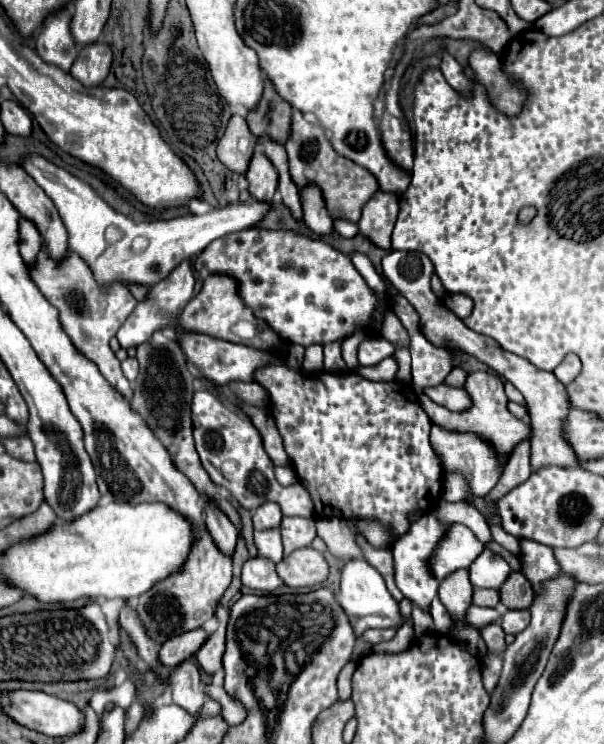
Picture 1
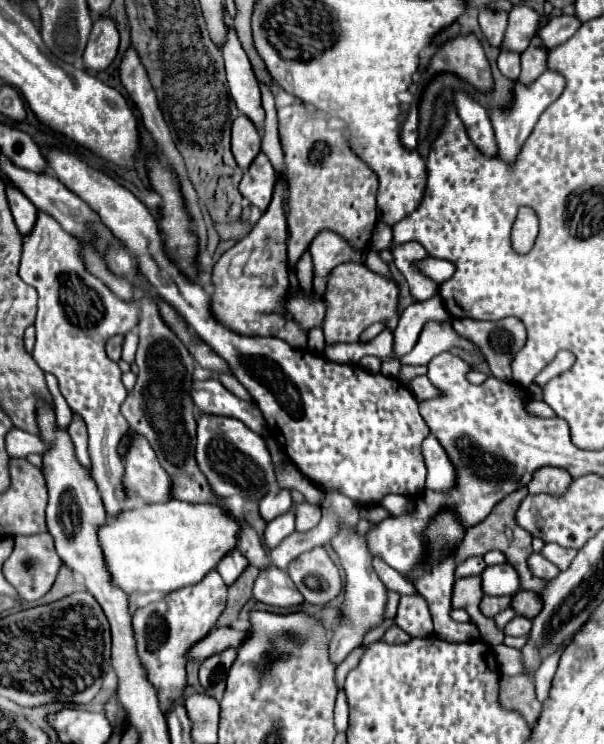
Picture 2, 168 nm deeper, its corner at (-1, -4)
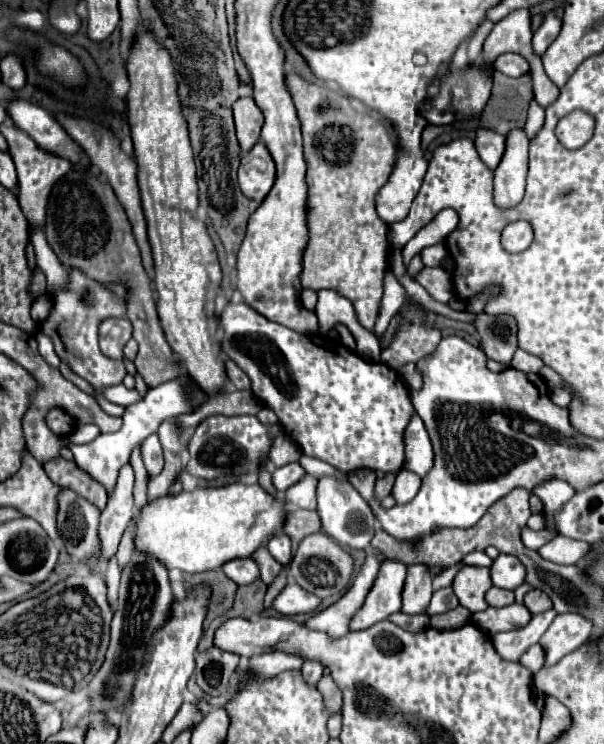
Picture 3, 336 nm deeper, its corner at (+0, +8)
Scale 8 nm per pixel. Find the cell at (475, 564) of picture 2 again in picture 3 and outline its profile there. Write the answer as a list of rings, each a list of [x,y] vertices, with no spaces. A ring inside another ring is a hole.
[[[470,552],[464,556],[464,564],[472,564],[472,566],[490,566],[492,558],[486,556],[486,552]]]

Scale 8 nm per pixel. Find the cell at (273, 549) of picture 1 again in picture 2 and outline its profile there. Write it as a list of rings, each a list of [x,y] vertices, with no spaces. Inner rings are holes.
[[[289,510],[289,512],[285,512],[283,516],[277,516],[275,520],[271,520],[271,522],[267,524],[265,536],[263,536],[265,546],[273,550],[283,538],[287,538],[287,536],[293,534],[293,532],[295,532],[295,516],[293,516],[293,512]]]

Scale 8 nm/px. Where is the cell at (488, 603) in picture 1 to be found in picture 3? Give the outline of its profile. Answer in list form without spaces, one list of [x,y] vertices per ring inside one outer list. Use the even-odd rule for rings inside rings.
[[[492,586],[492,588],[486,592],[486,602],[488,602],[490,606],[498,606],[498,608],[510,606],[510,604],[514,604],[514,592]]]

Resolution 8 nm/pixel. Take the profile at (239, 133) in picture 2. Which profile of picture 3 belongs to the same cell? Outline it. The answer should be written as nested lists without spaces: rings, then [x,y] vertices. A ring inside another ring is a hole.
[[[250,96],[240,98],[234,102],[234,120],[236,120],[236,136],[240,148],[248,152],[260,140],[260,130],[264,124],[262,110]]]

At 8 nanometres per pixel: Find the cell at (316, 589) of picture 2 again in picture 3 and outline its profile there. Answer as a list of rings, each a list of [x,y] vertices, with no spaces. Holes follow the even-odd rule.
[[[316,532],[316,534],[306,536],[300,542],[300,546],[296,550],[296,556],[292,560],[292,566],[290,566],[292,578],[304,590],[314,592],[320,598],[328,598],[332,594],[338,594],[342,590],[346,590],[348,584],[350,584],[352,572],[354,572],[354,560],[352,560],[352,556],[338,542],[334,542],[330,536],[326,536],[324,532]]]

